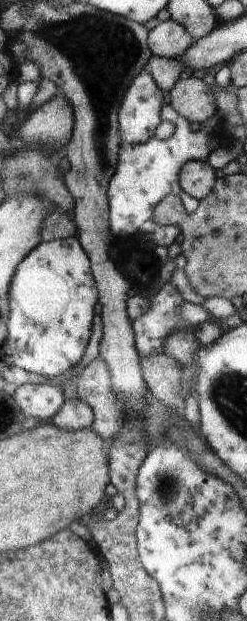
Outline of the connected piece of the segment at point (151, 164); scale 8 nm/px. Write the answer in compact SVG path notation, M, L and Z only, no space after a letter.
M172 103L165 104L162 118L173 121L174 133L170 138L159 139L153 136L145 143L133 146L121 146L117 171L110 181L108 192L110 201L110 224L113 237L127 235L136 242L140 233L153 240L153 244L169 247L171 243L180 242L181 227L164 226L155 223L153 211L167 195L176 195L182 201L185 211L194 214L200 206L200 199L189 195L180 182L180 171L190 161L209 161L211 151L217 145L217 134L213 130L213 121L194 124L182 116Z

